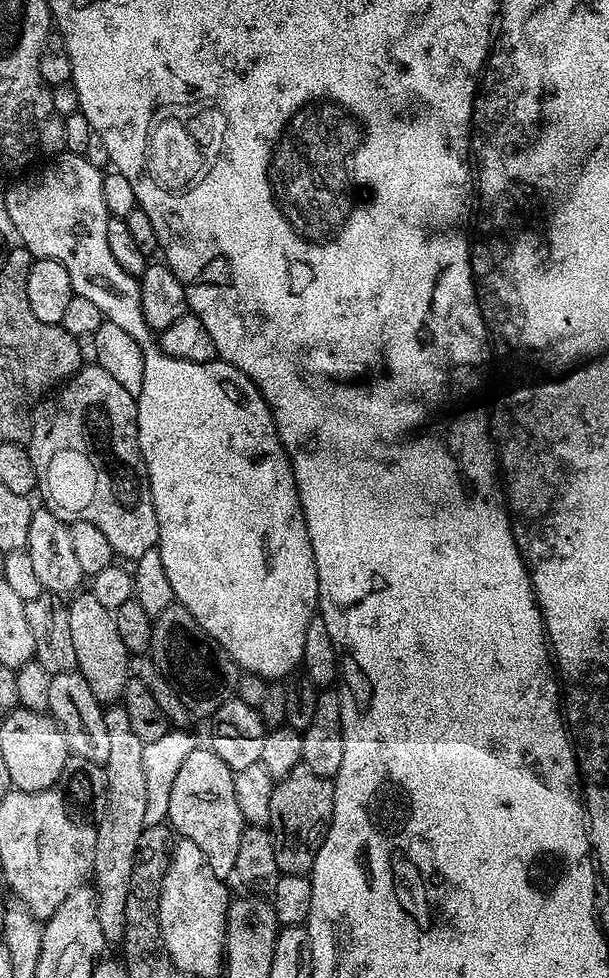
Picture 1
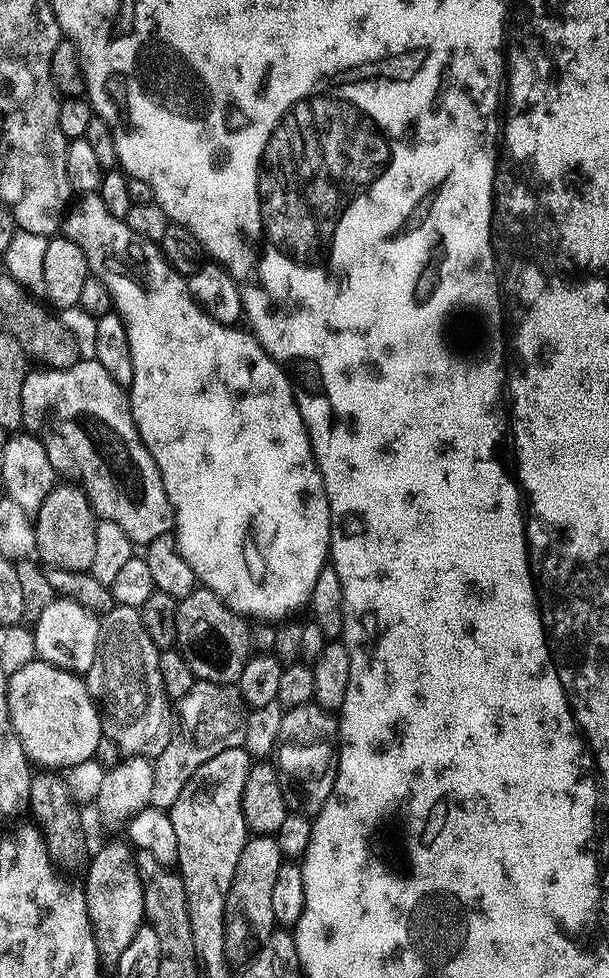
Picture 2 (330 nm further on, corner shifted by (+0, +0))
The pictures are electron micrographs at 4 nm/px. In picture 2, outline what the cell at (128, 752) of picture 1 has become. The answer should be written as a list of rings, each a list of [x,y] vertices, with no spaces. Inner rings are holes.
[[[117,604],[103,613],[98,650],[86,683],[100,715],[102,736],[116,743],[125,757],[155,758],[172,740],[174,708],[162,686],[160,654],[161,649],[150,642],[150,634],[142,626],[139,608]]]

